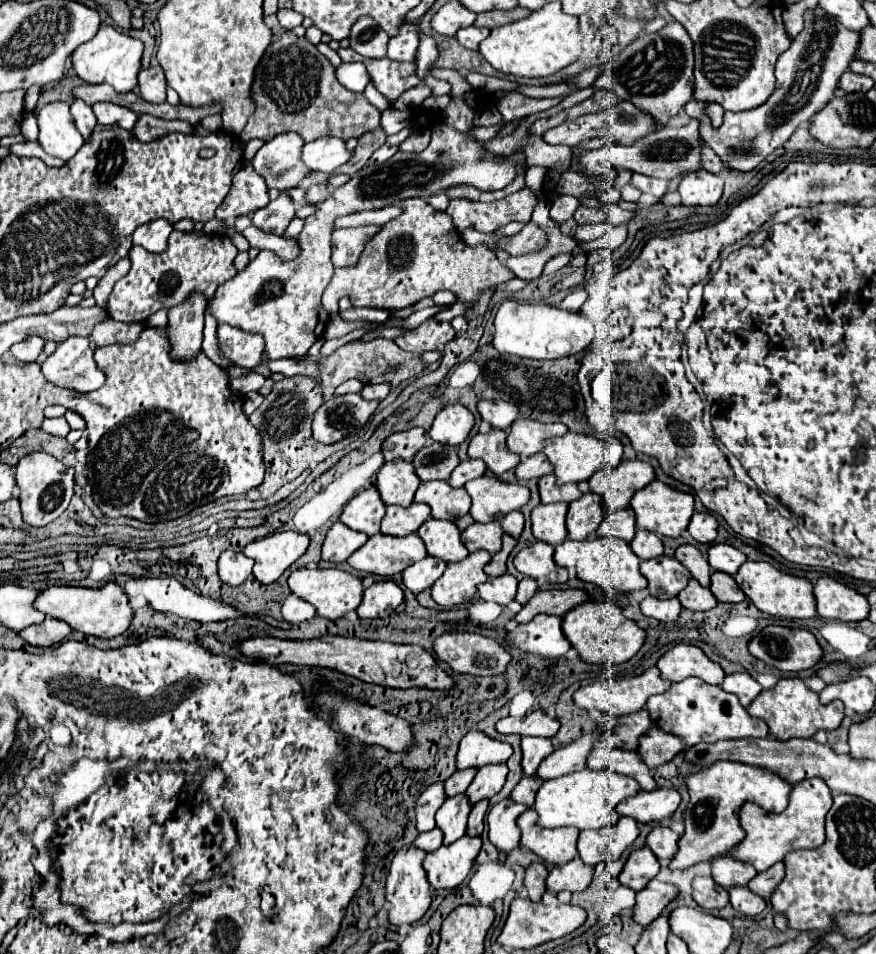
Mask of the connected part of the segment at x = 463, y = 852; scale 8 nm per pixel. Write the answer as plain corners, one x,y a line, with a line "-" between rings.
462,836
450,846
440,846
434,854
426,856
424,870
430,886
434,890
454,890
470,874
474,860
480,852
482,840
472,836

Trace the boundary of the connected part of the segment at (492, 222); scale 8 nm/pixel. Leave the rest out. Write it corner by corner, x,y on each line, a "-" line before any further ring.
524,188
498,202
470,202
464,198
452,200
446,212
452,216
458,230
472,226
480,232
494,232
514,220
530,222
536,202
538,200
532,190

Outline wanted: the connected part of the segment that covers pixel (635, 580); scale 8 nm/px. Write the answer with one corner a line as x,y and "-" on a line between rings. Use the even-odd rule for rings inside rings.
594,538
594,540
586,540
586,542
566,540
564,544
556,546
554,562
560,564
562,568
574,568
576,576
582,582
596,584
608,592
630,594
630,592
646,588
646,578
642,578
642,574
638,570
640,558
632,552
628,542
618,540
618,538

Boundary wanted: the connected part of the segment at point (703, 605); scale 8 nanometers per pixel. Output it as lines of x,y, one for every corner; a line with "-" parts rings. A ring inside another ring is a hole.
694,578
688,582
688,586
678,594
678,600
682,604
682,608
686,610
712,610
718,602
712,596
712,592
708,588
702,588

